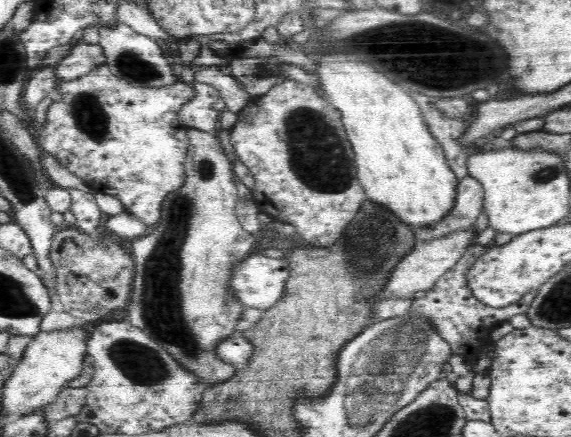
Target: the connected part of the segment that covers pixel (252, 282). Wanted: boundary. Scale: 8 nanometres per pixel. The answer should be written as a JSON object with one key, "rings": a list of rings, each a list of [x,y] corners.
{"rings":[[[253,254],[234,269],[229,287],[233,289],[235,299],[243,306],[266,311],[281,300],[289,275],[287,260]]]}

